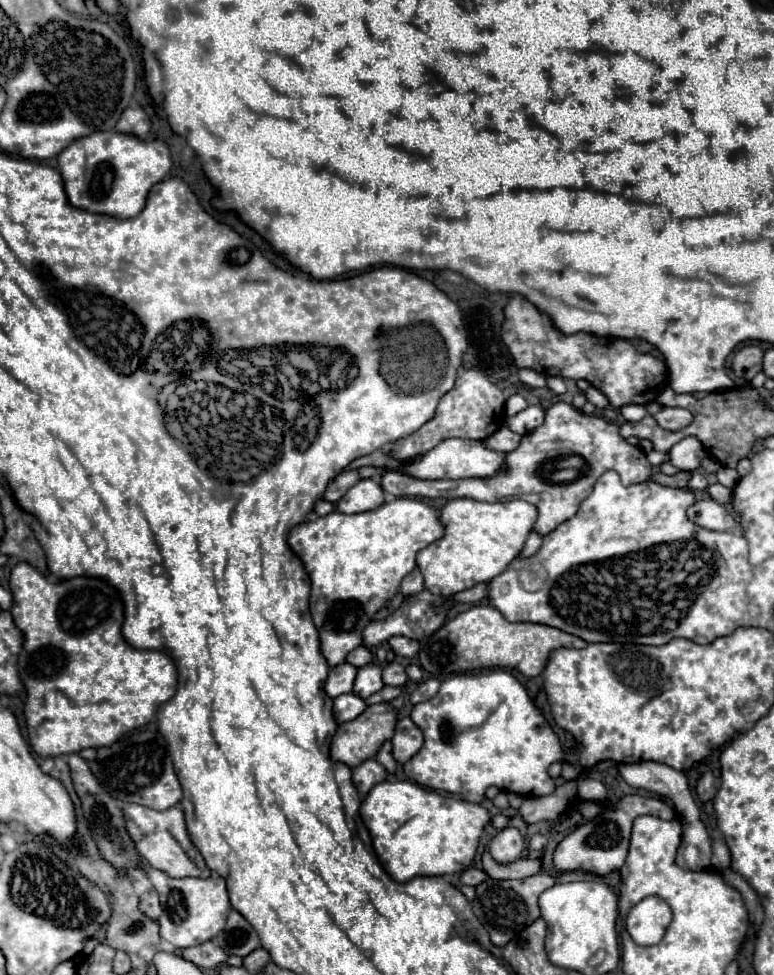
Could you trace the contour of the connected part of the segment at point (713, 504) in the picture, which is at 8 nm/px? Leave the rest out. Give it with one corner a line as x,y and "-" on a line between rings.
701,499
695,505
691,505
687,509
687,517
695,525
711,531
731,531
735,527
735,519
731,511
713,499

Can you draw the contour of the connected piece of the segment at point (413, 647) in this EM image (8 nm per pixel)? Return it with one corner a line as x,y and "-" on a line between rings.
391,637
389,639
391,649
401,657
415,657
419,653
419,641
407,639
407,637

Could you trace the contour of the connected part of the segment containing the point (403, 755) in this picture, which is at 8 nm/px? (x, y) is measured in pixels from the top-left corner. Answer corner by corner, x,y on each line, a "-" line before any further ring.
409,717
399,719
391,743
393,743
393,757
399,763
407,763
423,747
423,731

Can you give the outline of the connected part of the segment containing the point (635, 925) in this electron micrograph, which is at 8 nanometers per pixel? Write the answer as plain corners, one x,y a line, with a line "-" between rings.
645,897
627,917
627,931
637,945
655,945
671,923
671,907
657,897

